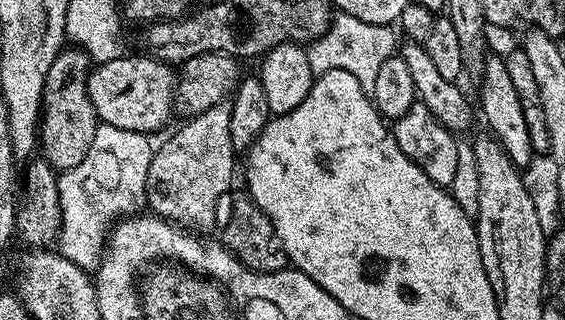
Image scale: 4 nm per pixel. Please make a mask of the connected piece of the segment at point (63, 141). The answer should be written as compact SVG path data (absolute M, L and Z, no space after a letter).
M64 50L56 55L45 77L41 118L37 132L37 143L41 148L42 158L59 173L73 169L81 165L81 161L85 161L85 153L89 153L89 145L93 141L97 126L95 110L87 97L85 88L89 74L89 59L82 50L72 50Z

